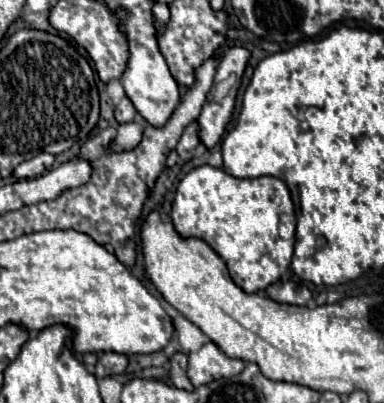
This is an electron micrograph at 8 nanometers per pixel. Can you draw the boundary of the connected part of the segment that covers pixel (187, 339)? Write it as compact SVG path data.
M170 310L170 316L176 320L176 328L180 334L180 346L186 352L194 352L194 350L202 348L206 342L210 342L210 338L198 326L194 326L190 320L186 320L182 314Z

